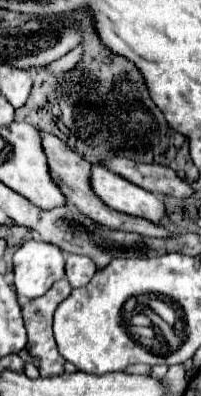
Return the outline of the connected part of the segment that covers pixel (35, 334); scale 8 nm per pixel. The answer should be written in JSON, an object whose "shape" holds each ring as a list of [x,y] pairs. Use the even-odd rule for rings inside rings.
{"shape":[[[66,279],[56,281],[42,297],[30,299],[22,307],[24,325],[28,329],[28,353],[38,361],[40,377],[54,377],[64,373],[64,357],[58,353],[54,333],[52,333],[52,317],[56,307],[70,295],[72,287]]]}

